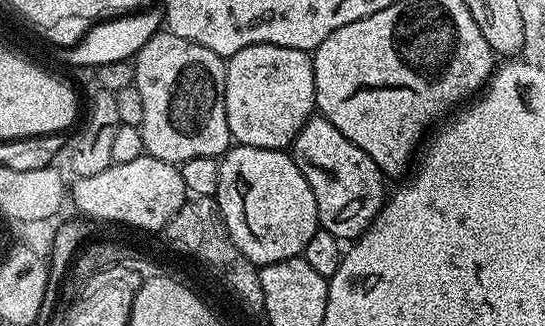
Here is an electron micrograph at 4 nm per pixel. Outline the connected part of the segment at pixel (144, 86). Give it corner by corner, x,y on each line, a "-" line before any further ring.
161,30
144,43
132,63
133,87
140,90
144,101
141,130
147,156
180,166
192,158
221,157
231,147
224,106
226,66
223,57
204,50
204,46
196,46
196,42
188,42
188,38

